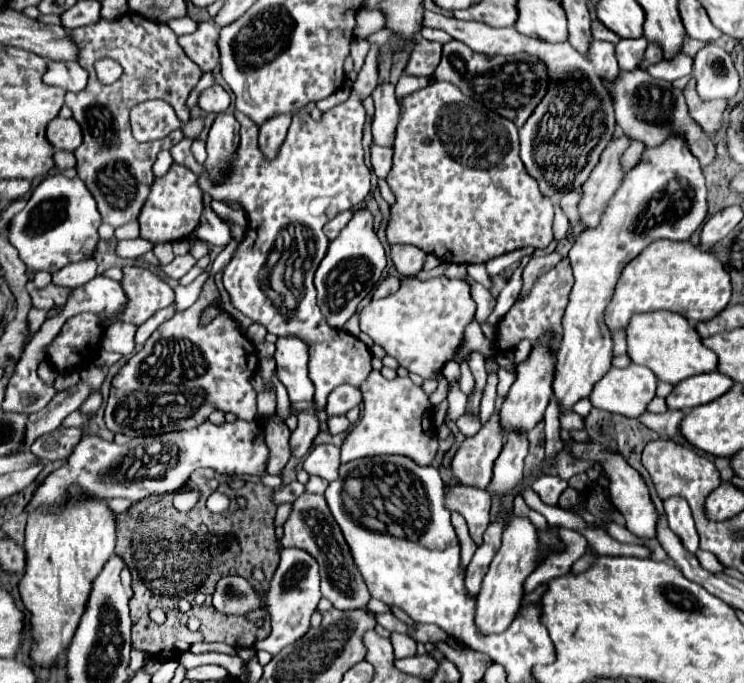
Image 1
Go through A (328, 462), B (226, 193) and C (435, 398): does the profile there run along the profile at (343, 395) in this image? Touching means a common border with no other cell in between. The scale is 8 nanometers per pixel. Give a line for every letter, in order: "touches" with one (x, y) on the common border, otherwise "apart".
A: apart
B: touches (336, 388)
C: apart

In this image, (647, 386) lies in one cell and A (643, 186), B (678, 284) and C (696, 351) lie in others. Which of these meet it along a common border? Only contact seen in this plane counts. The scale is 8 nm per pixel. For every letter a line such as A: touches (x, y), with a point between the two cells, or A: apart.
A: touches (598, 381)
B: apart
C: touches (648, 369)

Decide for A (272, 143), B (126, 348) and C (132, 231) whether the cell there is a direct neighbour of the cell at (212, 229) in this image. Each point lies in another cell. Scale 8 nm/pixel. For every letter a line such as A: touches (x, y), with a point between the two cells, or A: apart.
A: apart
B: apart
C: apart

